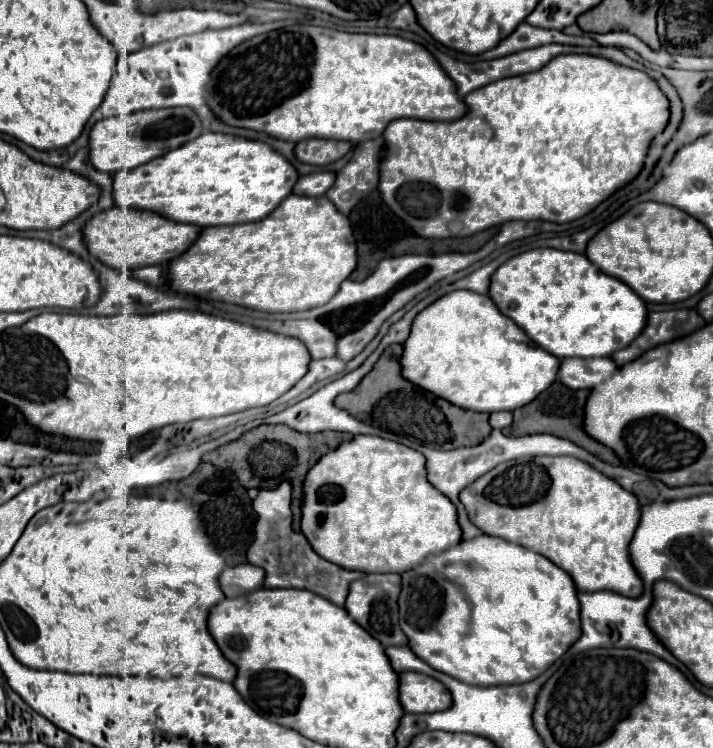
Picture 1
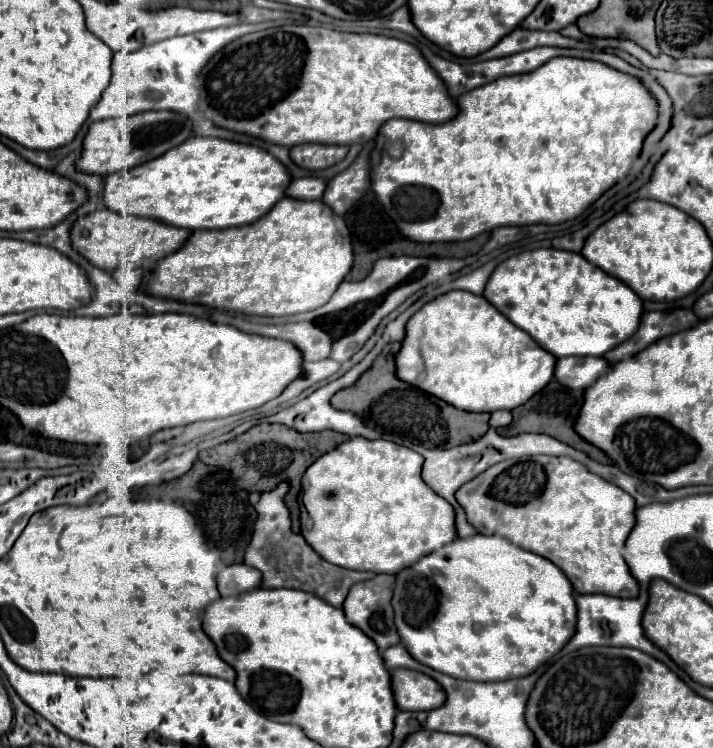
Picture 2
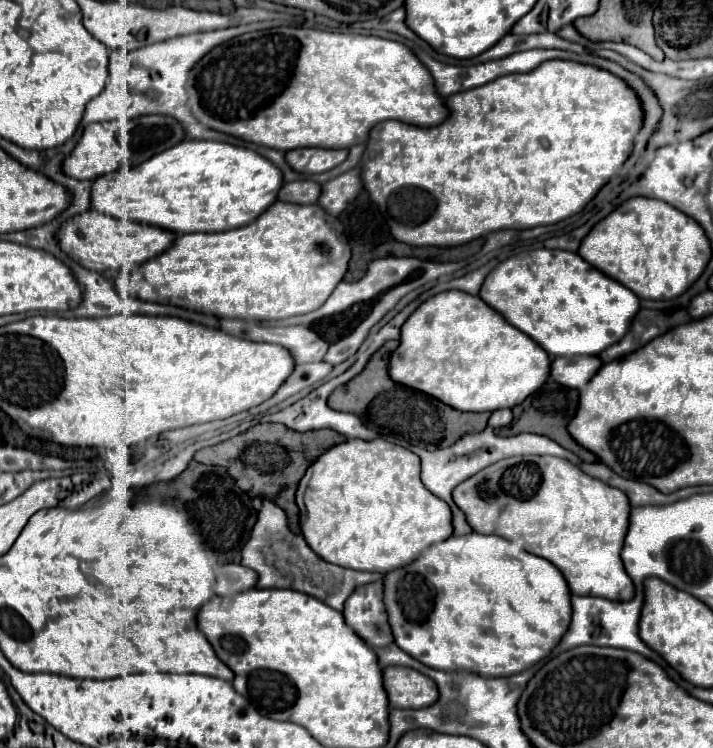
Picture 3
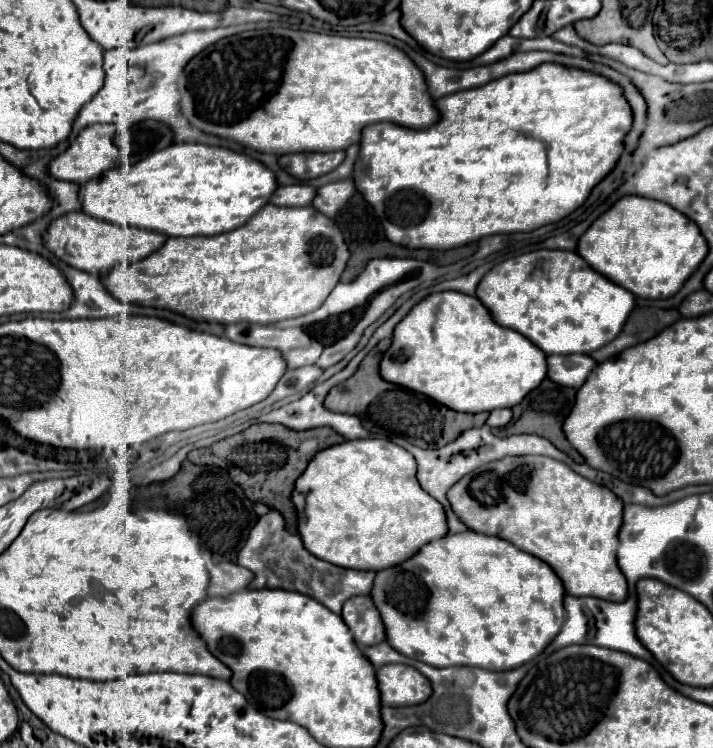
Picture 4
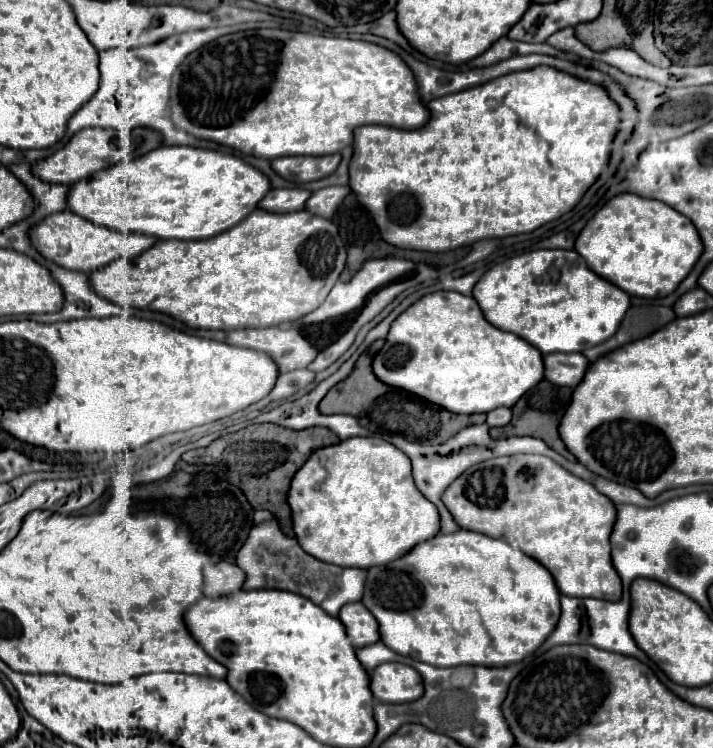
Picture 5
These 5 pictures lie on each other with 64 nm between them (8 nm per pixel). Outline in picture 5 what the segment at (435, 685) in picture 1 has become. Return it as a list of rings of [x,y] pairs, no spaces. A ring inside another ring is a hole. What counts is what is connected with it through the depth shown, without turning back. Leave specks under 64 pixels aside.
[[[386,662],[374,668],[370,690],[378,702],[414,702],[424,694],[422,676],[402,662]]]

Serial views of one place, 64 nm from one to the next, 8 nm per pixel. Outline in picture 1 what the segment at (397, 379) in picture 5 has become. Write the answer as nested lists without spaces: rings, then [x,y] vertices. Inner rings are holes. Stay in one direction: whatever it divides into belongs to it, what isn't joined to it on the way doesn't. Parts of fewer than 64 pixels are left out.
[[[454,290],[414,318],[400,366],[406,380],[454,406],[498,412],[526,406],[544,392],[556,380],[560,360],[538,348],[488,296]]]

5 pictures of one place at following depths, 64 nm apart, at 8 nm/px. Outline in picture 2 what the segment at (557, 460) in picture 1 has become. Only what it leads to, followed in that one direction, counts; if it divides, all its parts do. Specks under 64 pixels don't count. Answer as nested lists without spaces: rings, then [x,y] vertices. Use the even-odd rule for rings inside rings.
[[[522,456],[502,460],[478,474],[474,480],[462,484],[456,492],[456,500],[480,534],[502,536],[528,552],[548,558],[566,574],[574,592],[606,592],[608,596],[622,598],[638,596],[638,582],[632,578],[622,556],[624,542],[634,526],[634,498],[612,482],[592,474],[580,462],[556,456]]]

